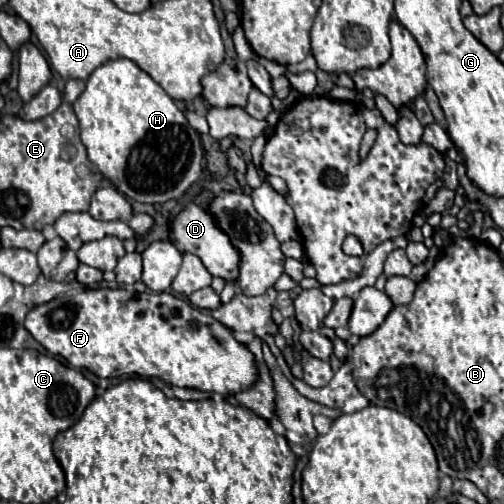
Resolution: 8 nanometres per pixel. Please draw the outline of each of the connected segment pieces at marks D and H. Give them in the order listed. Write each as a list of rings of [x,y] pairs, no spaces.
[[[188,202],[188,204],[178,212],[178,216],[174,218],[172,228],[170,228],[170,236],[172,236],[174,246],[176,246],[182,254],[190,252],[190,254],[198,256],[212,276],[220,276],[220,278],[224,278],[224,280],[236,280],[236,278],[238,278],[240,252],[232,246],[228,234],[222,232],[222,228],[218,226],[216,218],[208,212],[206,206],[196,204],[196,202]]]
[[[116,58],[116,60],[108,60],[108,62],[104,62],[102,66],[98,66],[98,68],[90,74],[90,78],[86,80],[86,90],[78,96],[78,100],[76,100],[76,104],[74,104],[74,112],[76,112],[78,122],[80,122],[80,138],[82,138],[82,144],[86,146],[86,150],[88,150],[88,160],[90,160],[92,164],[96,164],[98,170],[102,172],[102,176],[104,176],[118,192],[122,192],[124,196],[128,196],[128,198],[132,198],[132,200],[136,200],[136,202],[142,202],[142,204],[164,204],[164,202],[168,202],[168,200],[180,198],[194,182],[200,180],[200,174],[202,174],[202,158],[204,158],[204,148],[202,148],[200,134],[198,134],[194,128],[190,128],[190,124],[188,124],[184,112],[174,104],[174,100],[168,98],[168,94],[166,94],[138,64],[134,64],[132,60],[128,60],[128,58]]]

